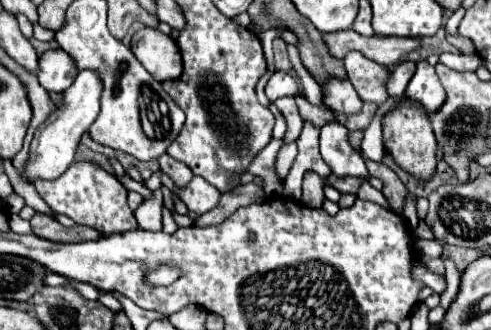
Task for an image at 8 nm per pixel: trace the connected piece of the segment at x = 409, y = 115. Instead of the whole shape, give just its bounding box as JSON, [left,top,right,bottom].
[382,101,438,181]

